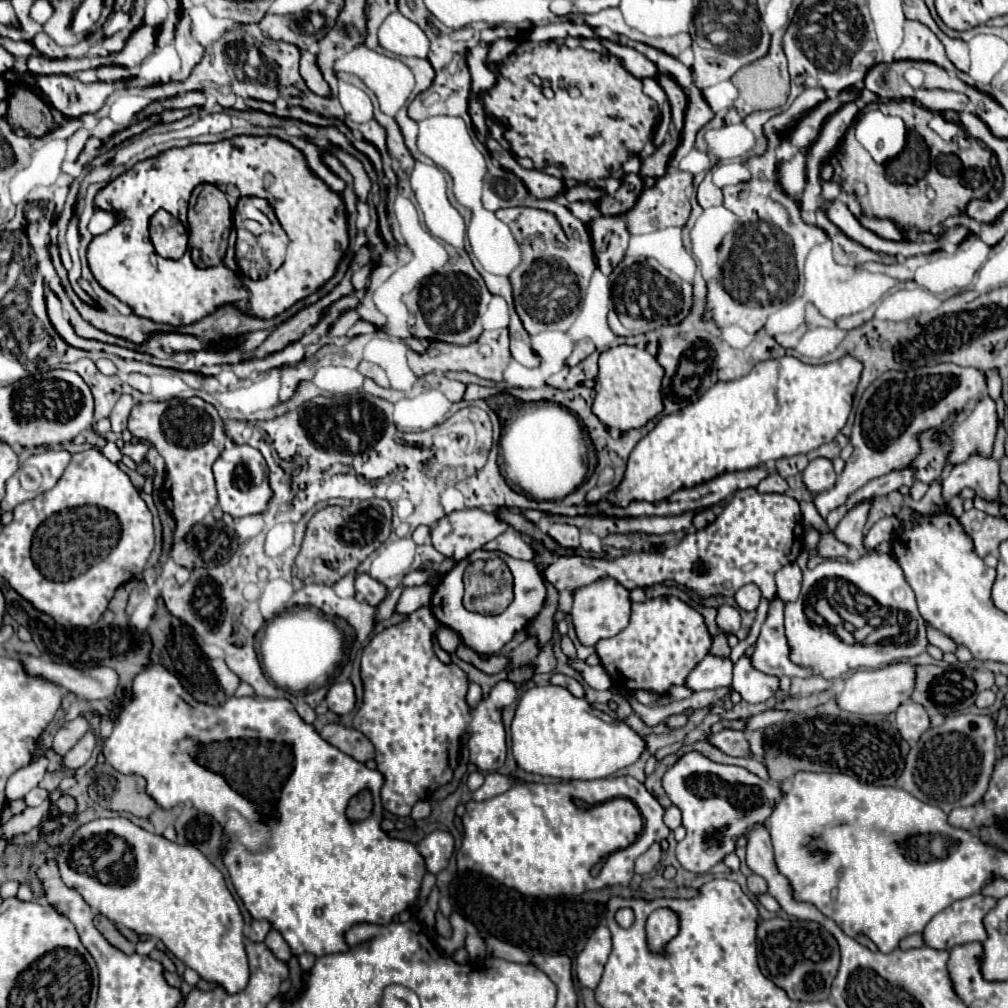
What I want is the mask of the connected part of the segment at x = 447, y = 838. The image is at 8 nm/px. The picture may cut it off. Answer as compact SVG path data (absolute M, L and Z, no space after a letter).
M435 830L435 832L427 834L417 844L417 850L425 860L427 872L437 874L447 866L451 854L453 854L453 844L455 844L453 836L449 832L443 832L443 830Z

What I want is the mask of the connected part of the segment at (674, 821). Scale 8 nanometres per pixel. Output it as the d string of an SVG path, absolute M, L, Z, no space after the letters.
M671 806L671 808L665 810L664 822L671 830L675 830L677 826L681 826L681 812L679 812L677 806Z

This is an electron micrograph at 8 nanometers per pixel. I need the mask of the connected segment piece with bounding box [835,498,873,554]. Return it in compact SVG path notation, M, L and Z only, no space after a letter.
M873 498L863 500L863 502L857 504L853 510L849 510L849 512L841 518L839 526L835 528L837 540L855 546L861 554L867 554L867 550L863 548L863 526L865 526L865 522L867 522L867 516L869 516L871 506L873 506Z

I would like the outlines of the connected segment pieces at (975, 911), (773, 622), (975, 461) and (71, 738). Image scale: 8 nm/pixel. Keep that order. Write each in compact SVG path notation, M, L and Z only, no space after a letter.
M973 894L941 910L923 930L925 946L935 950L951 950L959 944L983 942L987 938L983 916L995 906L995 902L997 900L991 896Z
M773 598L769 604L767 620L755 644L753 664L757 670L771 674L771 676L809 678L813 676L813 670L801 668L789 658L789 644L787 644L787 636L783 630L783 622L781 622L781 604L783 602L779 598Z
M971 454L967 462L953 464L953 470L943 478L942 498L946 503L964 488L973 488L985 500L999 500L999 462L993 454Z
M77 716L77 718L65 722L63 728L55 734L51 750L53 750L55 754L65 754L65 752L67 752L69 748L73 748L73 744L87 732L87 728L89 728L89 722L87 722L87 718L83 718L83 716Z

